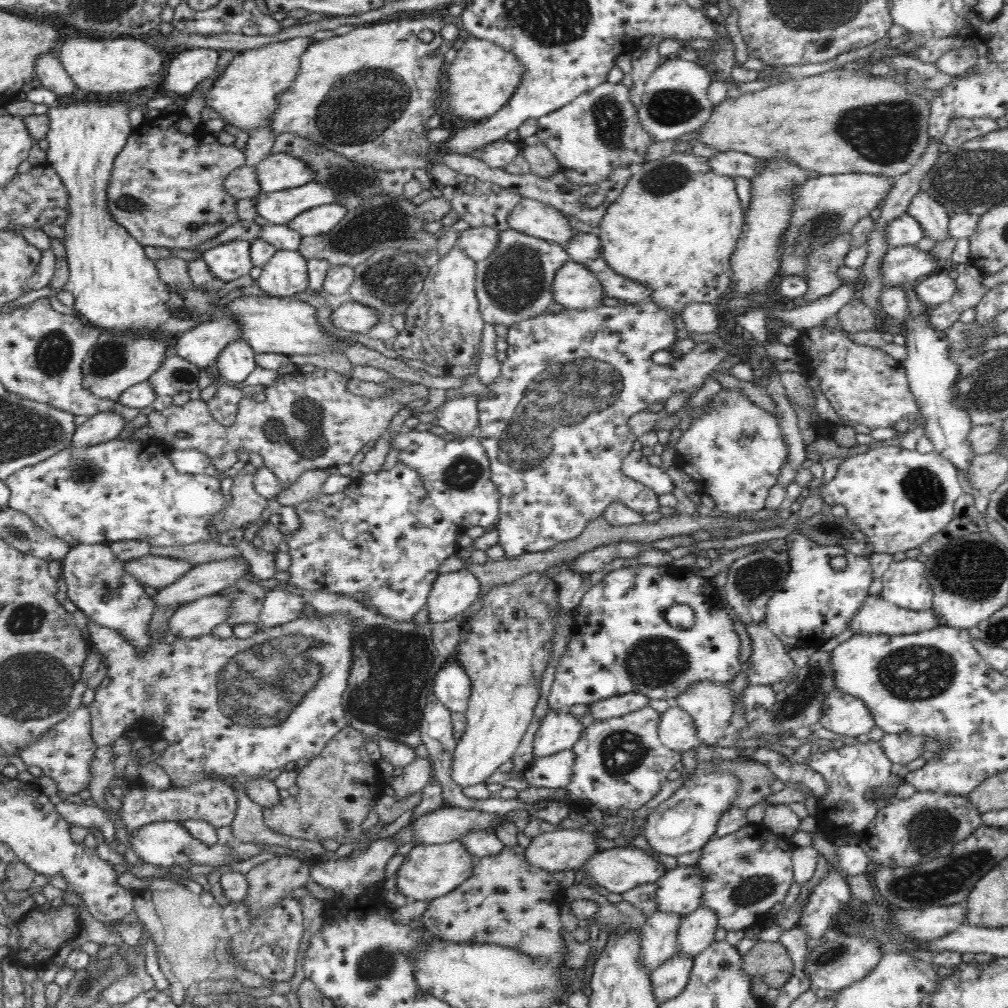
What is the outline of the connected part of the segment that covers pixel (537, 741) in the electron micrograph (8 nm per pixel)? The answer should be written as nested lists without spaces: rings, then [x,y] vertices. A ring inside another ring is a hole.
[[[550,710],[540,723],[533,742],[533,758],[571,749],[582,736],[586,724],[569,712]]]

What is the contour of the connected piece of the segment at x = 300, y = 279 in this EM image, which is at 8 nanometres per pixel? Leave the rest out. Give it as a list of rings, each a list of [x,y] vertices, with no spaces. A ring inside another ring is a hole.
[[[277,250],[262,267],[257,285],[270,297],[289,297],[308,288],[307,259],[297,250]]]

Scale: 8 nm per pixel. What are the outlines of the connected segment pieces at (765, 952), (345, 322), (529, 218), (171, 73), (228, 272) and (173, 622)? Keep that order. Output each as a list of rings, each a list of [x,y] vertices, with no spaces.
[[[757,940],[743,956],[743,971],[750,978],[760,978],[769,988],[780,989],[793,973],[793,961],[780,941]]]
[[[350,300],[333,310],[330,320],[338,329],[367,334],[370,328],[380,322],[380,317],[376,309]]]
[[[534,198],[520,199],[508,213],[507,221],[511,229],[562,246],[576,232],[564,217],[564,213]]]
[[[212,48],[186,49],[170,62],[166,79],[160,86],[166,93],[190,94],[199,83],[214,74],[219,57],[220,51]]]
[[[234,239],[202,254],[210,272],[224,282],[242,278],[254,268],[251,259],[251,241]]]
[[[220,594],[204,596],[199,600],[185,603],[174,611],[168,621],[169,632],[182,639],[195,639],[202,635],[210,635],[215,626],[228,618],[230,611],[231,601],[228,597],[222,597]]]

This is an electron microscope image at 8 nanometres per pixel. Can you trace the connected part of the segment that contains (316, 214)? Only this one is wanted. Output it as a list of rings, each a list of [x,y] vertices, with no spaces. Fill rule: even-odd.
[[[337,202],[323,204],[303,212],[285,225],[301,236],[316,236],[330,232],[346,213],[347,210]]]

